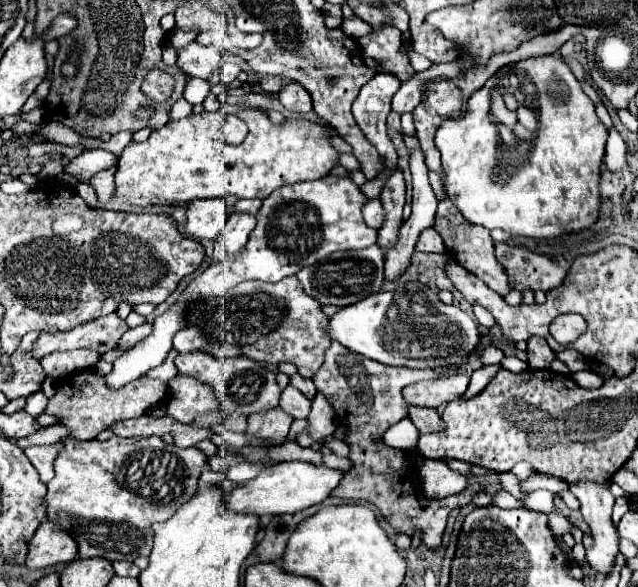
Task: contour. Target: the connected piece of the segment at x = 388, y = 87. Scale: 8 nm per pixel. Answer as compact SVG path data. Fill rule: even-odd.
M382 72L382 74L376 74L370 82L366 82L358 94L358 98L354 100L354 106L352 106L352 114L360 126L360 130L364 132L364 136L368 138L368 142L372 142L382 158L382 174L378 174L378 178L374 180L368 180L360 190L368 196L368 198L380 198L382 194L382 186L386 186L386 178L390 176L390 170L396 170L396 160L398 160L398 154L394 150L394 144L392 140L388 138L388 132L386 132L386 116L390 114L390 100L392 96L398 92L400 88L400 80L394 76L394 74L388 74L388 72Z

